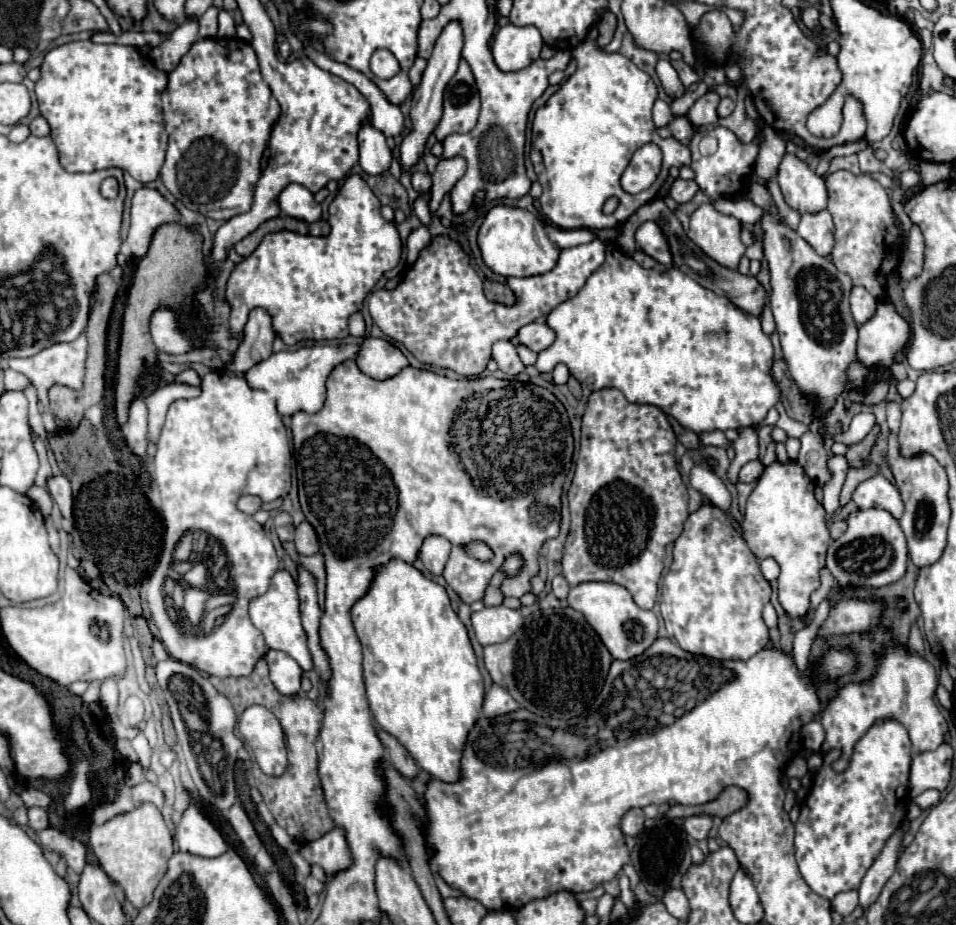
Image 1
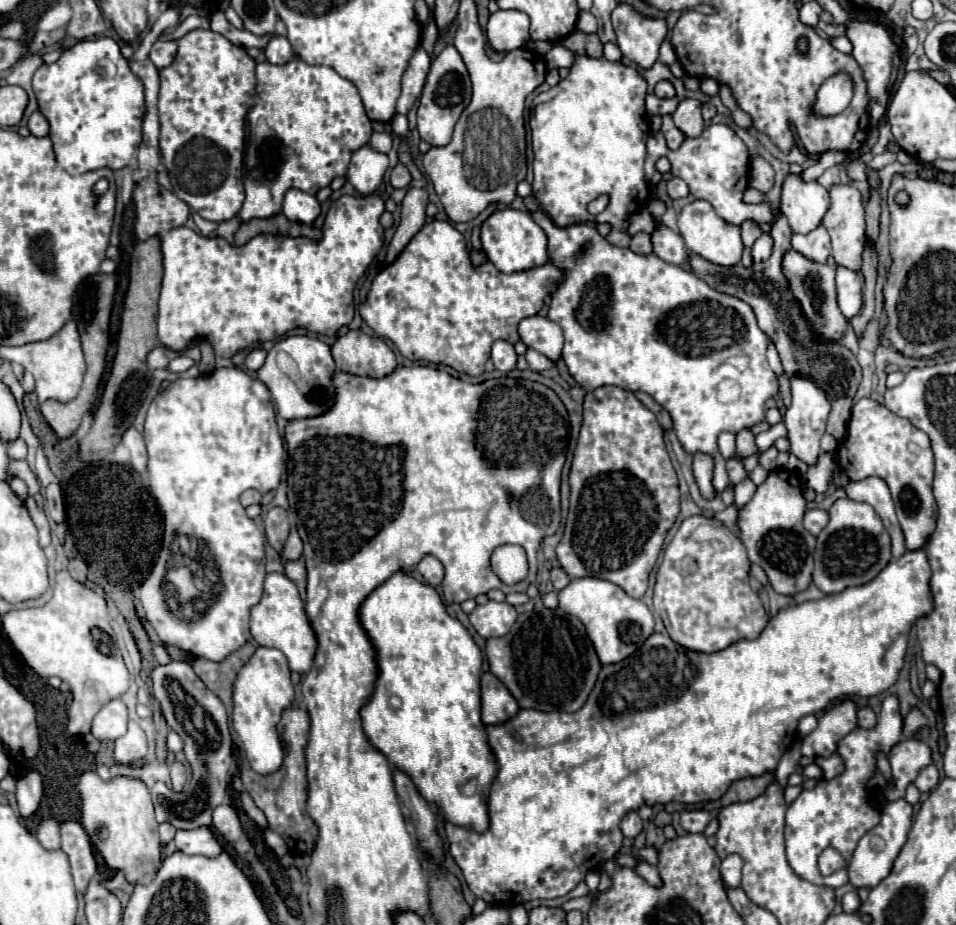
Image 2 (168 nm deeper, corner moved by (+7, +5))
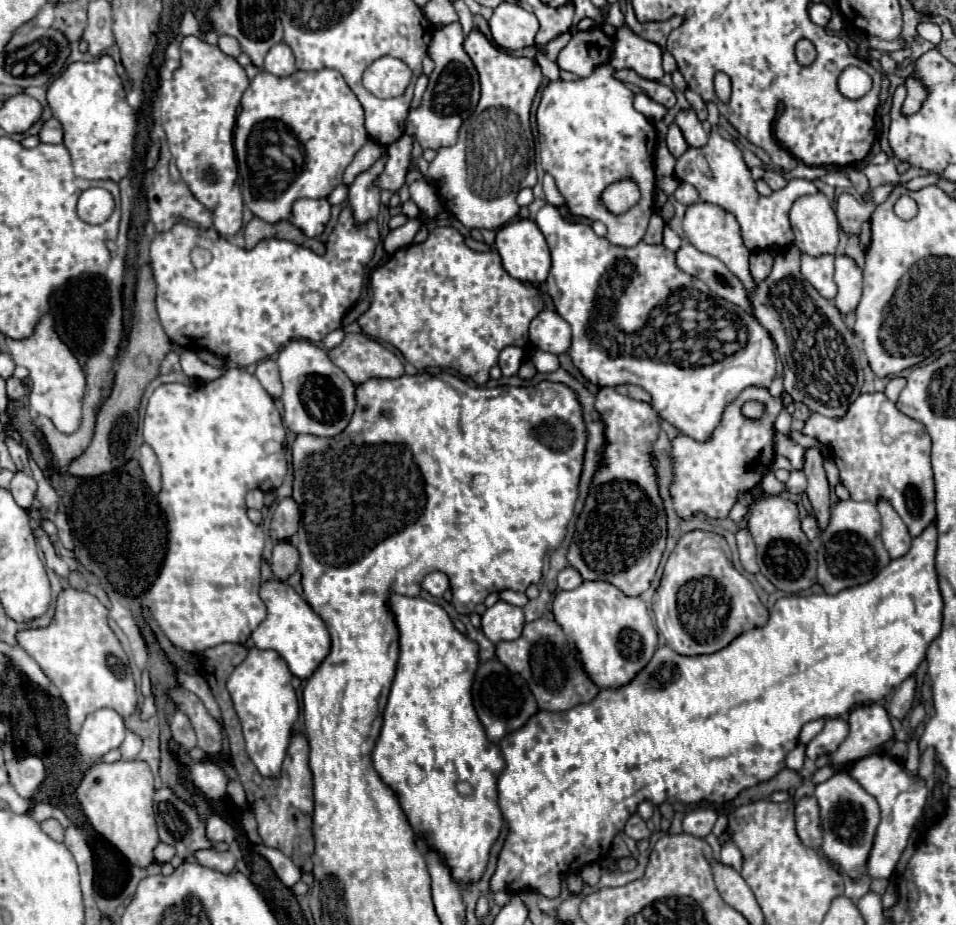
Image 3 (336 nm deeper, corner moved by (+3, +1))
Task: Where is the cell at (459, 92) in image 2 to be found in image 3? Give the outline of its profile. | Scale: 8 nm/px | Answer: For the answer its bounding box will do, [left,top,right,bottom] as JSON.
[405,22,479,150]

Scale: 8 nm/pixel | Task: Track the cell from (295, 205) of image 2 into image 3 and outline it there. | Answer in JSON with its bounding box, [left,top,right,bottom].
[291,198,331,238]

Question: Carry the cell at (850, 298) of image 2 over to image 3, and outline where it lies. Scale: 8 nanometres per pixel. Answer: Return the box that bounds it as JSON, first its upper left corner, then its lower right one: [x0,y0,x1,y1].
[835,256,863,316]

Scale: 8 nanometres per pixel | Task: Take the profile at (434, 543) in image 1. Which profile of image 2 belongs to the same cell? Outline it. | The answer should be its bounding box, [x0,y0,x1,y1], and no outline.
[417,554,443,586]

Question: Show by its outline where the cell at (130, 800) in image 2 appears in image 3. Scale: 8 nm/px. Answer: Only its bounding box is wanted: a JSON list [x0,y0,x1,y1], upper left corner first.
[75,760,159,868]

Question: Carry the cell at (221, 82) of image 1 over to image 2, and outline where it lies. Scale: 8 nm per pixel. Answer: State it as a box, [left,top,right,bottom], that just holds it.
[159,30,255,222]

